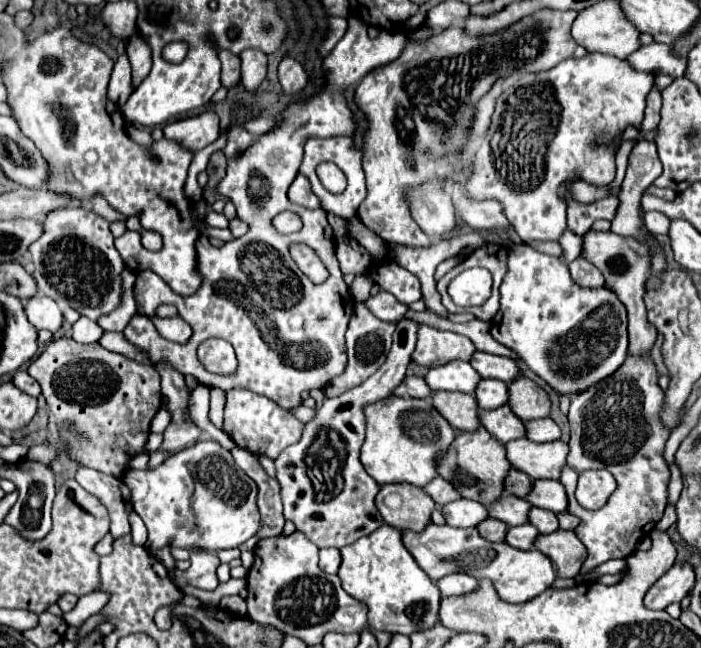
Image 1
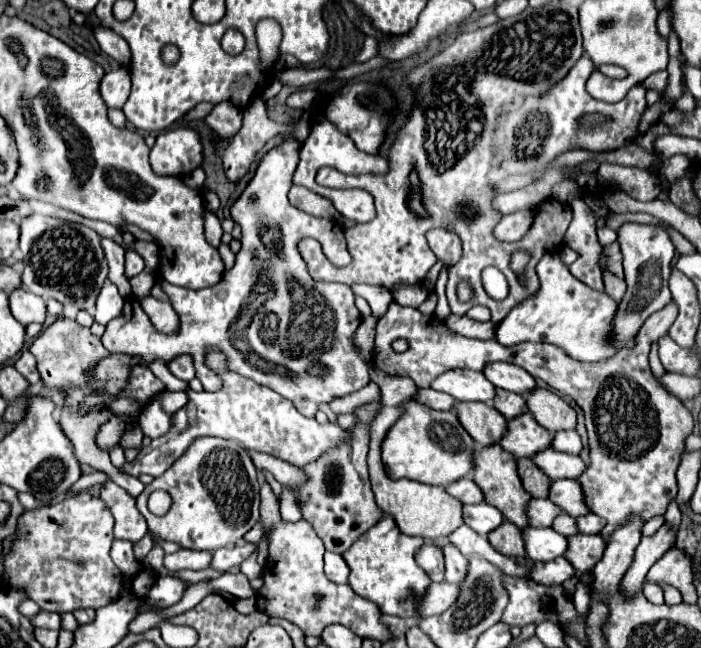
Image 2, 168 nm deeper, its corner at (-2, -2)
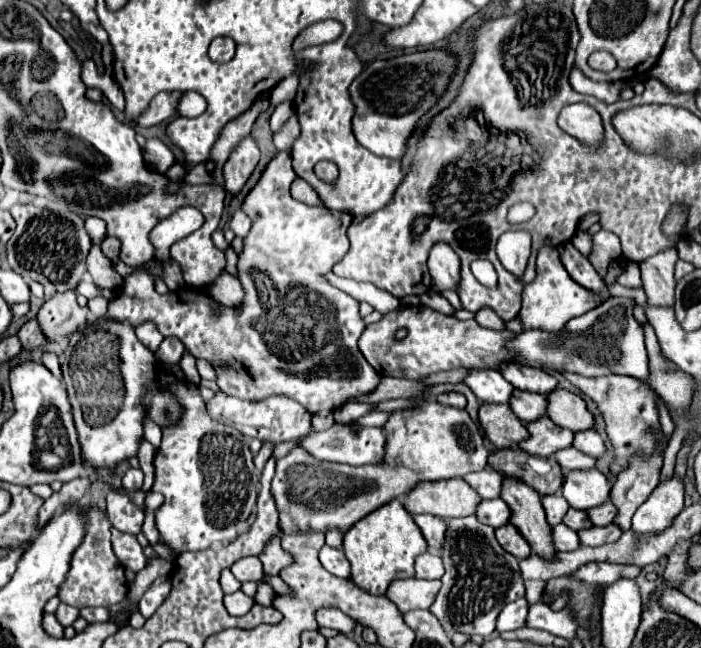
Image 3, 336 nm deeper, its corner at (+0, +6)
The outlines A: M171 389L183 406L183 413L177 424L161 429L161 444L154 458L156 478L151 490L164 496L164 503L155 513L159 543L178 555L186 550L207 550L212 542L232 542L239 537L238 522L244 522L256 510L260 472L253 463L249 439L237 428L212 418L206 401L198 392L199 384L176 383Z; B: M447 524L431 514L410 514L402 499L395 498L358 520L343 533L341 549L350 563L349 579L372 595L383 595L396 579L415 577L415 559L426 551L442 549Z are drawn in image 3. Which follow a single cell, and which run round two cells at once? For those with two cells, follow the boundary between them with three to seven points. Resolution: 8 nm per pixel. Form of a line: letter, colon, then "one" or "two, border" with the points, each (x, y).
A: one
B: two, border (413, 515), (413, 521), (420, 530), (428, 549)

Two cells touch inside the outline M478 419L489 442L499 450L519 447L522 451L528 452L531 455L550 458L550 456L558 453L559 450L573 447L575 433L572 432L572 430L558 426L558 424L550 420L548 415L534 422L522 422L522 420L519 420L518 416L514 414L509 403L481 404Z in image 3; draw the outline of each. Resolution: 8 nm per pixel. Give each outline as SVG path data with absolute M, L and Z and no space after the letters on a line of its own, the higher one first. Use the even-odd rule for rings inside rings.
M509 403L481 404L478 419L487 439L496 449L517 448L530 438L525 422L518 419Z
M548 415L534 422L525 423L525 426L530 438L520 443L519 448L531 455L550 458L559 450L573 447L575 433L558 426Z

